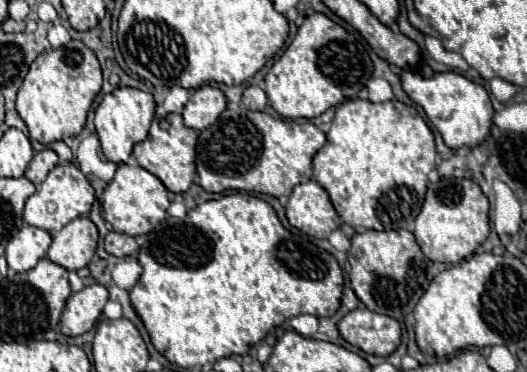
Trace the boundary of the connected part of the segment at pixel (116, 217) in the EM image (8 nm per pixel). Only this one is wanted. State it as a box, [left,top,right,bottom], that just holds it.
[102,164,170,236]

